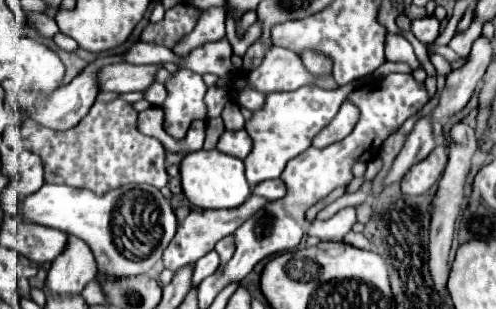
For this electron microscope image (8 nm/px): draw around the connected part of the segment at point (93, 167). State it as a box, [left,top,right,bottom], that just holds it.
[23,99,169,193]

